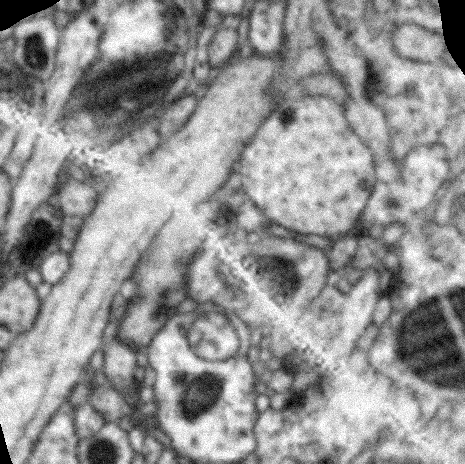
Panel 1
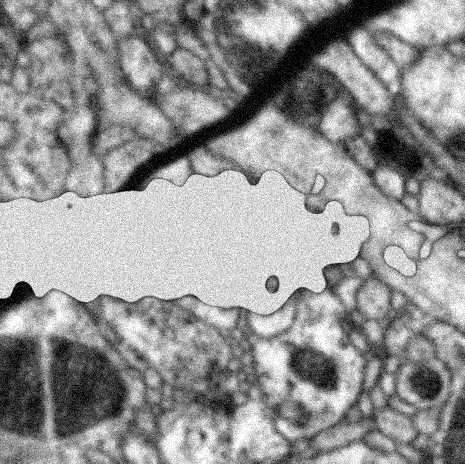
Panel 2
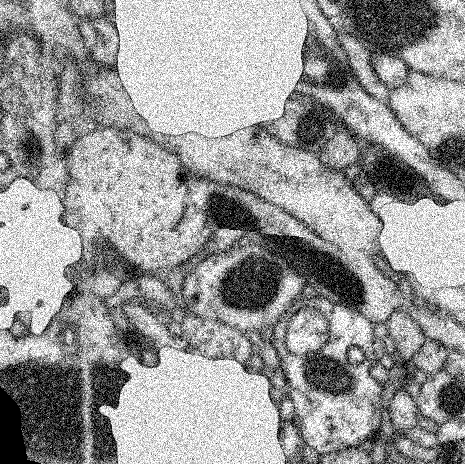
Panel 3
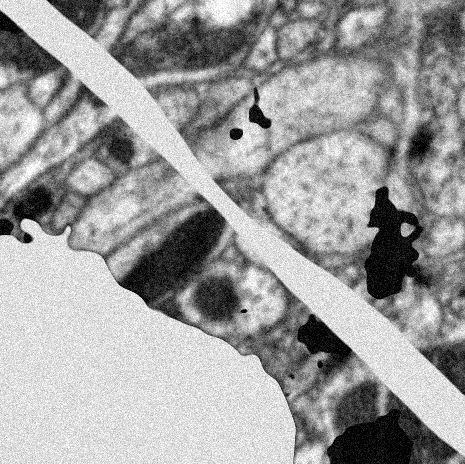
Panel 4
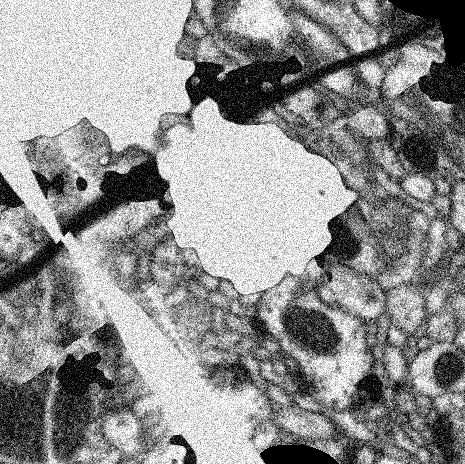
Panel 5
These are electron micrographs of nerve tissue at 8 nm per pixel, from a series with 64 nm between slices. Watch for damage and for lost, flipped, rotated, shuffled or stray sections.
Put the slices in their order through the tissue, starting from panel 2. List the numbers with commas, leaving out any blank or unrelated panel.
2, 1, 3, 4, 5

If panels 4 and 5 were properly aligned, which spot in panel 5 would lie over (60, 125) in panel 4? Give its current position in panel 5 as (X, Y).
(374, 85)

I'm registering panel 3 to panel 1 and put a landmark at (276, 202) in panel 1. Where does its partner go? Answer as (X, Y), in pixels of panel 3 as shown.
(164, 213)

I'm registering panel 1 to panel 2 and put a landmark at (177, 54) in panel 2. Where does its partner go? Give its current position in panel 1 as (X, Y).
(226, 35)

